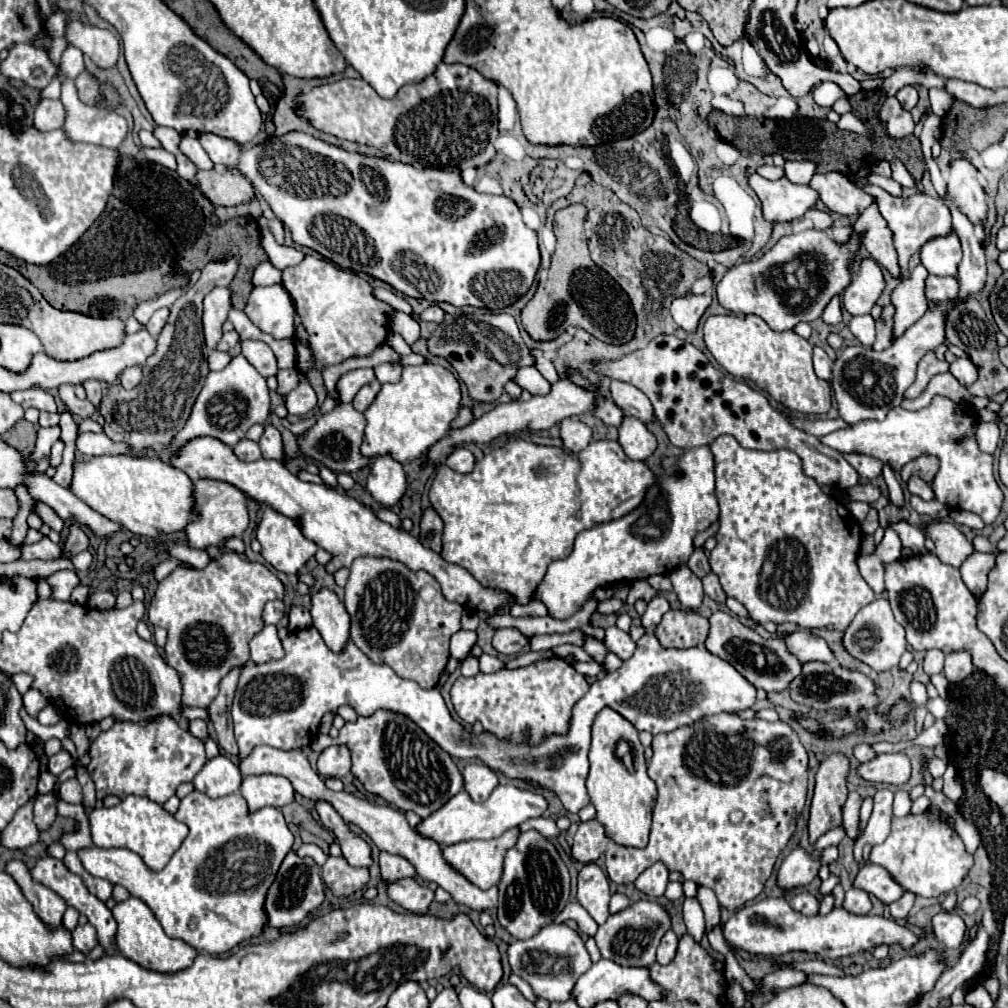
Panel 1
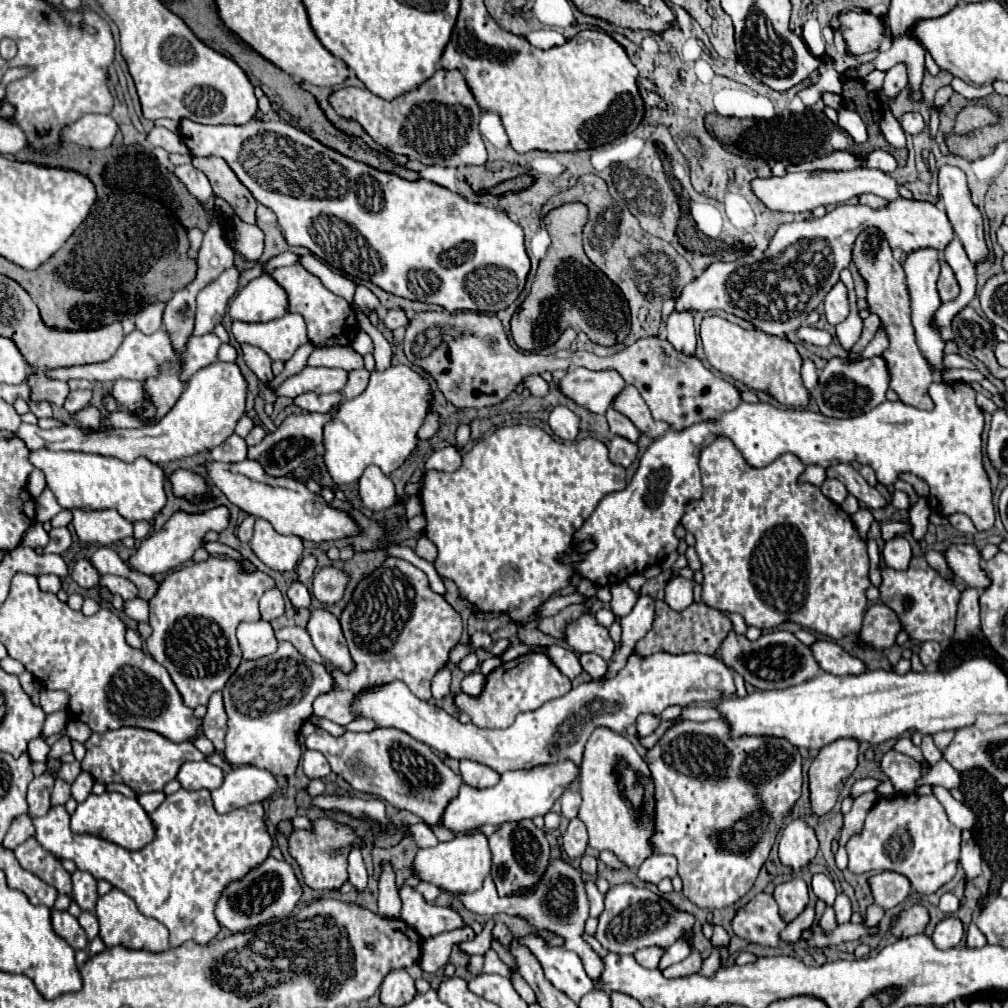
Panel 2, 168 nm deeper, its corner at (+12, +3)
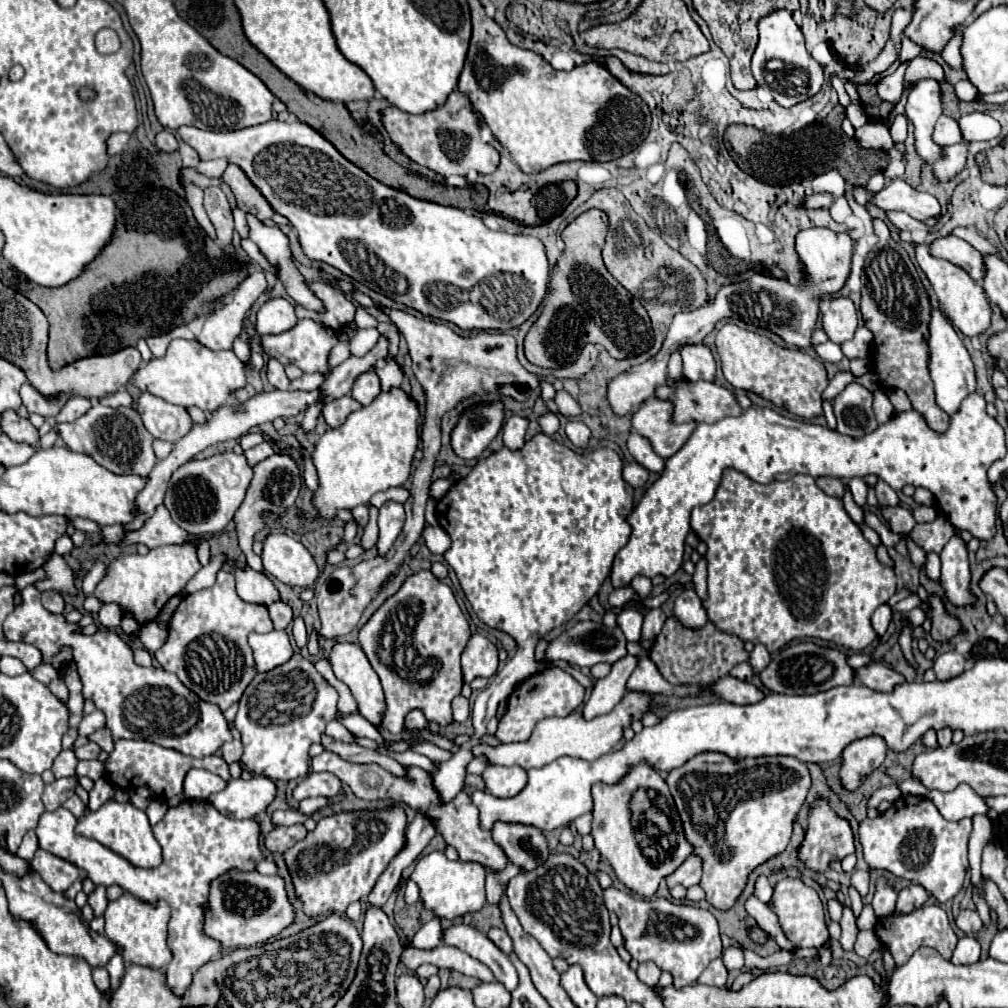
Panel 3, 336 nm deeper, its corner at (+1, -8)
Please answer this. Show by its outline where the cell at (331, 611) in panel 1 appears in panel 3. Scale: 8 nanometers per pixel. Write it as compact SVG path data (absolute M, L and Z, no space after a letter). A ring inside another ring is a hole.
M335 644L331 650L335 676L345 682L357 700L359 712L375 728L381 728L385 696L377 672L371 668L365 652L355 644Z

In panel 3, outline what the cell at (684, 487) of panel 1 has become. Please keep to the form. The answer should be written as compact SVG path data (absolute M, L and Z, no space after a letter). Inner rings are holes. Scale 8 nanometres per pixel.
M979 394L963 400L961 410L951 418L945 434L933 432L919 412L909 410L895 414L887 424L881 424L875 432L859 440L819 424L781 416L771 408L751 406L737 418L731 416L715 424L697 424L685 446L665 462L661 478L645 492L627 518L633 532L627 546L615 556L611 582L615 588L621 588L629 586L637 574L647 578L659 574L669 578L675 574L681 568L685 536L691 530L689 512L697 504L707 504L715 498L723 470L727 468L759 484L787 480L795 474L809 474L813 478L835 476L839 480L877 474L893 490L901 490L905 484L921 486L935 494L943 516L953 526L969 530L979 540L991 540L995 536L997 510L995 494L987 490L985 474L1005 454L1005 432L985 412L985 400Z

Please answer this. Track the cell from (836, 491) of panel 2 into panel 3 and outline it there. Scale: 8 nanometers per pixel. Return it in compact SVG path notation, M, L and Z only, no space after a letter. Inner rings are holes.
M821 476L817 478L817 486L829 494L829 496L837 496L837 498L843 498L843 492L845 492L845 484L841 480L835 480L831 476Z

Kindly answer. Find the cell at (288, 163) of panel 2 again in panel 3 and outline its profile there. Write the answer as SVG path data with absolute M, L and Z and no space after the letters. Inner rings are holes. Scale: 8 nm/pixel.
M273 118L267 124L233 132L205 132L195 126L183 126L177 134L201 156L201 160L227 156L229 162L237 164L267 198L273 210L283 214L295 226L303 252L311 260L331 264L363 286L425 316L453 322L461 330L505 332L521 326L533 316L547 292L549 264L545 246L539 238L493 232L473 212L417 200L401 190L393 190L351 164L309 124L299 120L281 122ZM405 210L409 214L407 218L401 218L401 212Z

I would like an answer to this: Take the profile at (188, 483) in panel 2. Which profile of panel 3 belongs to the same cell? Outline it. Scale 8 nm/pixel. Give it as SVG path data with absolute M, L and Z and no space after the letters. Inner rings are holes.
M223 452L211 458L191 460L173 472L165 494L165 508L173 522L189 534L221 534L241 506L251 476L253 470L243 454Z

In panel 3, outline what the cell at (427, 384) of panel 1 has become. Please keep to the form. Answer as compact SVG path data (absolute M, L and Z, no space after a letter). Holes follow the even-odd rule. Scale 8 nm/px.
M393 388L391 392L381 392L369 406L353 412L343 426L327 430L313 450L319 486L313 490L311 504L317 508L319 516L333 520L341 508L351 510L359 504L367 506L375 492L403 486L409 478L411 460L419 444L417 420L419 410L415 400L403 390Z

